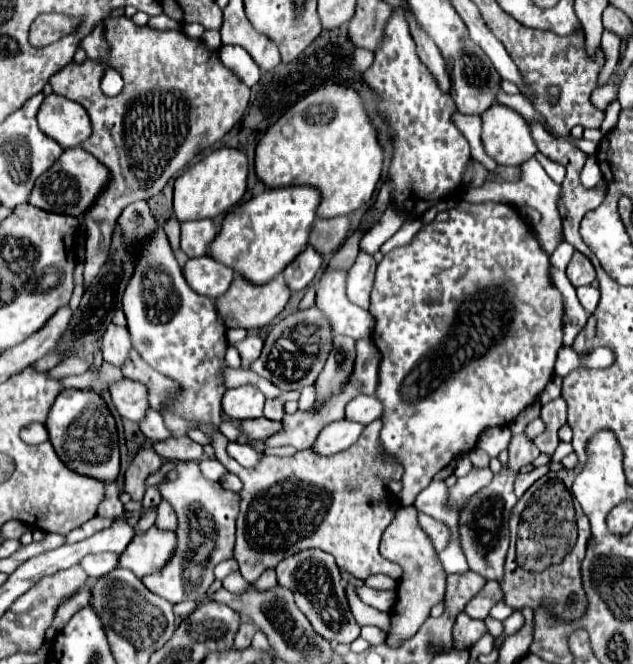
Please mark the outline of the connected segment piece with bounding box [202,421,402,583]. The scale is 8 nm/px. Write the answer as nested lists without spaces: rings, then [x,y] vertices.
[[[380,421],[366,425],[360,439],[342,453],[318,457],[306,449],[292,457],[262,455],[252,469],[238,465],[226,453],[228,439],[216,427],[202,431],[214,435],[216,459],[244,483],[234,557],[240,563],[240,575],[248,583],[256,583],[266,569],[276,567],[284,557],[310,547],[330,553],[338,567],[348,569],[356,579],[366,579],[374,573],[384,573],[392,579],[402,577],[402,569],[378,553],[382,531],[392,523],[402,505],[388,489],[390,481],[400,481],[402,467],[384,459],[378,449]]]

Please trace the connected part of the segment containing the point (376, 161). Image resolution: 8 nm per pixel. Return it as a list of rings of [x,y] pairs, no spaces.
[[[322,87],[308,97],[304,97],[292,111],[282,115],[278,123],[274,123],[266,135],[256,145],[256,177],[262,181],[268,189],[286,187],[286,185],[310,185],[320,191],[320,205],[316,209],[316,217],[332,219],[350,215],[352,211],[360,209],[372,199],[372,193],[376,189],[376,183],[382,173],[382,149],[376,139],[376,131],[370,125],[366,111],[362,107],[362,101],[358,99],[358,93],[350,87]]]

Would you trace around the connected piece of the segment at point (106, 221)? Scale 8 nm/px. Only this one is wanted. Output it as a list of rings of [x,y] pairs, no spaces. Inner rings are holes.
[[[114,17],[106,21],[106,39],[110,43],[110,55],[106,63],[110,63],[116,71],[120,71],[124,79],[124,89],[118,97],[106,97],[100,89],[100,81],[104,75],[104,65],[96,63],[92,59],[84,61],[82,65],[70,63],[64,69],[60,69],[54,77],[50,77],[52,91],[80,103],[92,125],[90,137],[80,145],[88,153],[92,153],[108,171],[110,181],[106,189],[96,197],[96,201],[90,205],[90,209],[84,213],[84,225],[86,225],[86,269],[84,279],[86,285],[98,275],[100,267],[104,265],[112,241],[112,231],[116,227],[118,213],[138,201],[138,199],[150,199],[158,195],[164,185],[184,167],[188,165],[200,151],[220,141],[244,115],[250,99],[250,89],[246,85],[240,85],[238,77],[230,73],[222,63],[218,61],[218,51],[208,49],[200,39],[192,39],[184,35],[180,29],[176,31],[154,31],[150,27],[138,27],[128,17]]]

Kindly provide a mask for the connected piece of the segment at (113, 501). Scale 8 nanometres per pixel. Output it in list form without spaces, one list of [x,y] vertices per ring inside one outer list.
[[[116,483],[106,485],[106,497],[104,497],[102,505],[98,507],[98,515],[100,515],[100,517],[112,519],[112,517],[118,517],[118,515],[124,511],[124,507],[122,507],[118,495],[120,495],[120,491],[118,491]]]

